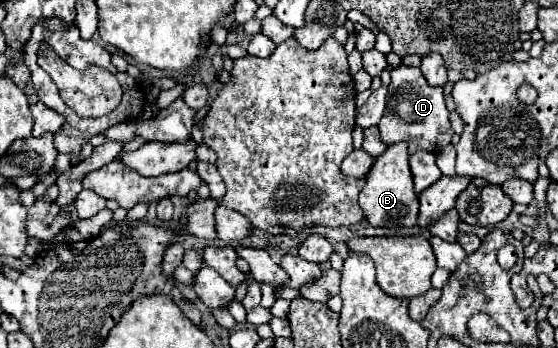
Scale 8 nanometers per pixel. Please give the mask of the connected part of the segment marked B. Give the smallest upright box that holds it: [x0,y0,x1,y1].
[358,142,418,228]

